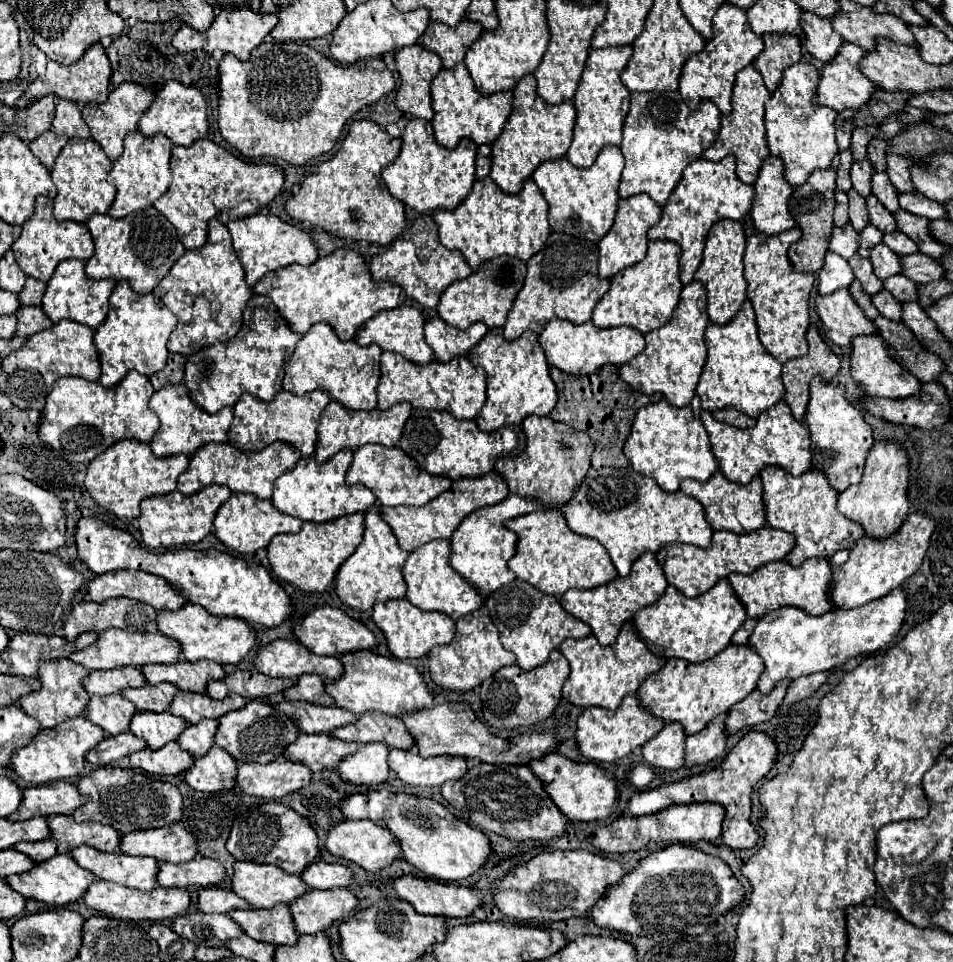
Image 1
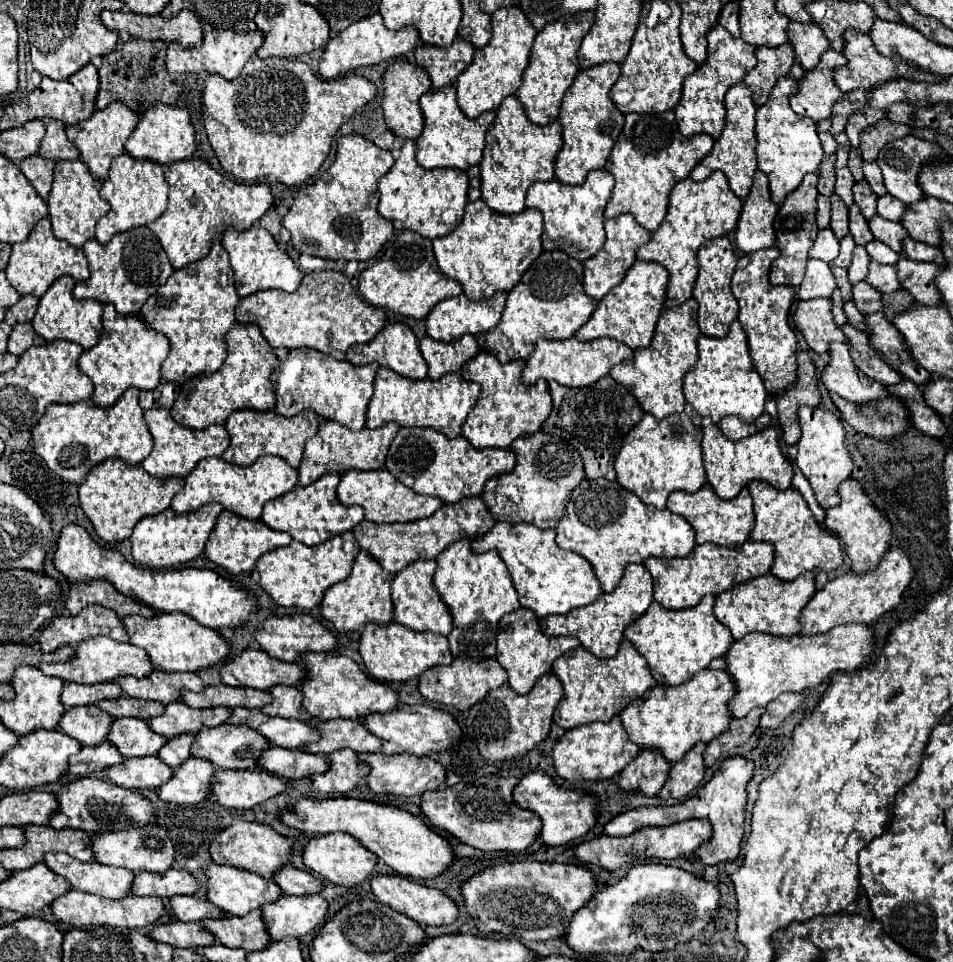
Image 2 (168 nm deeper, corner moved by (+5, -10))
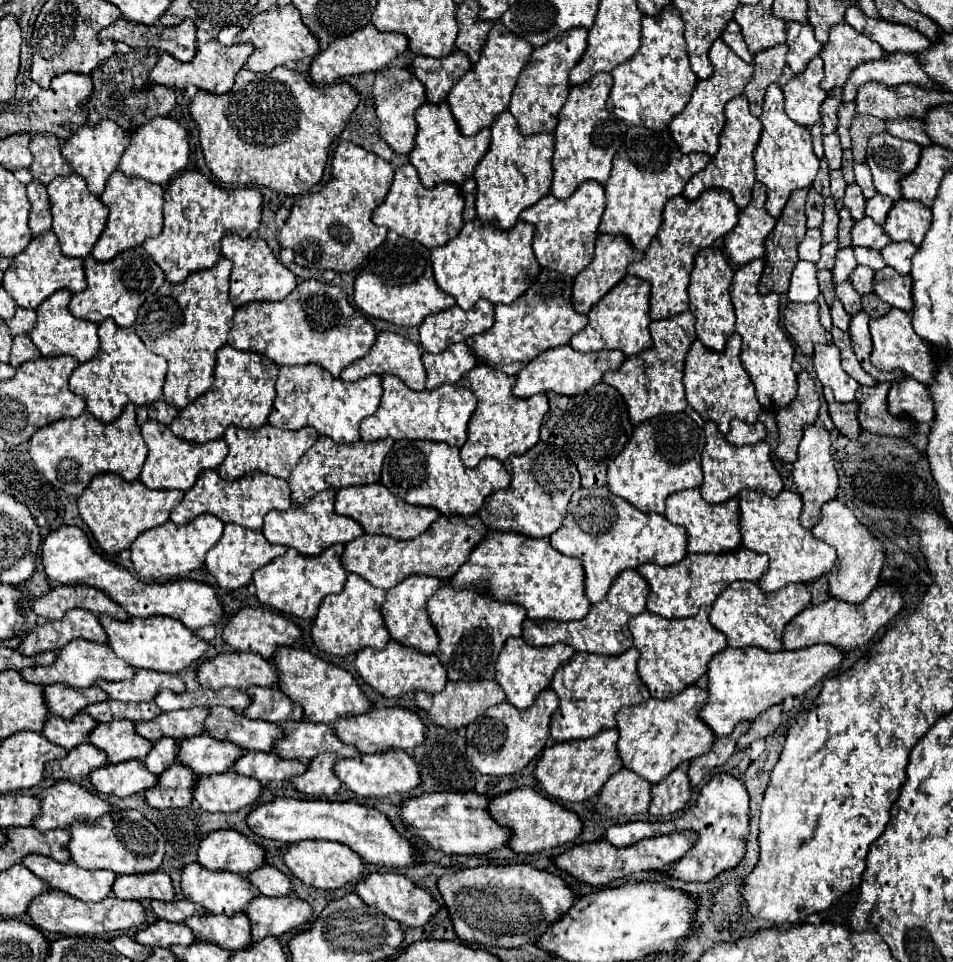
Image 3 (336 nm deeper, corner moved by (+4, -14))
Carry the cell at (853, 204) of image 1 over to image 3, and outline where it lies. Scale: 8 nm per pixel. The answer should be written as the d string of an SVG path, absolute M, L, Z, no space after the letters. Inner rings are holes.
M827 196L825 198L825 210L823 210L823 224L821 224L823 244L837 238L837 226L839 226L839 212L835 208L835 200L831 196Z

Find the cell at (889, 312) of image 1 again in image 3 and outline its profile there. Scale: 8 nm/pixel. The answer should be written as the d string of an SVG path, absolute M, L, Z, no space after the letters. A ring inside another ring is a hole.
M837 300L833 306L831 306L831 316L833 316L833 326L841 328L841 330L849 330L849 322L851 322L851 314L845 312L843 304Z

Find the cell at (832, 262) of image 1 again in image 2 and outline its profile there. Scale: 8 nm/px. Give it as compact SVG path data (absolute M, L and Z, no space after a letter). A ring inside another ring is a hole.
M808 260L806 274L796 290L798 300L828 298L834 290L836 290L836 282L830 272L830 264L822 262L822 260Z

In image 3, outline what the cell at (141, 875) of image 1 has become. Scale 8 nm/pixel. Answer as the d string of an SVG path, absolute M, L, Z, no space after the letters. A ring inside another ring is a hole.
M35 854L23 858L23 866L27 866L39 878L47 880L51 888L85 902L99 902L111 896L111 886L117 878L111 870L85 870L77 864L61 864L53 858Z

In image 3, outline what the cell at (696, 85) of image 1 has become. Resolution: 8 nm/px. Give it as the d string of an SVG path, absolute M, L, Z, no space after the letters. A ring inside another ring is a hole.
M717 38L709 50L709 62L713 66L713 74L707 80L699 80L695 84L693 96L689 100L689 104L683 108L681 114L677 114L669 126L671 136L675 138L675 142L679 144L679 148L689 154L689 152L707 152L711 156L715 156L717 148L719 148L719 134L725 126L725 114L723 108L725 104L739 96L745 88L745 84L751 80L753 76L753 66L745 60L741 60L737 54L733 54L733 50L721 40Z

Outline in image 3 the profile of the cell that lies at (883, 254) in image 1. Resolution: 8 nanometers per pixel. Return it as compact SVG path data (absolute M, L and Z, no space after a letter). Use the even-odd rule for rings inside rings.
M841 248L839 254L837 254L837 262L835 262L835 268L833 268L833 278L835 282L845 282L849 280L851 272L857 268L857 262L855 262L855 256L853 256L853 248Z

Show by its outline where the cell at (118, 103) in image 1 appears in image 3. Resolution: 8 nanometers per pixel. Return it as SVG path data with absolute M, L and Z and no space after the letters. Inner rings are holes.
M105 118L97 126L87 126L85 124L85 126L77 128L71 134L71 138L63 144L61 152L67 158L67 162L71 164L73 172L77 172L77 174L81 174L85 178L89 190L95 196L101 196L109 174L117 168L119 158L121 158L121 154L125 152L127 146L129 146L129 132L123 130L117 122L111 122L109 118Z

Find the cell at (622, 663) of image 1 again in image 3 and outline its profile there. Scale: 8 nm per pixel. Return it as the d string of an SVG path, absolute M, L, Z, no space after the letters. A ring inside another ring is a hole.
M629 648L627 652L623 652L619 656L595 656L595 654L587 653L582 656L577 654L569 662L561 664L553 676L553 682L551 682L551 688L559 696L559 708L551 716L551 736L559 742L591 738L601 730L615 728L615 724L617 724L615 714L621 706L635 706L635 704L651 698L647 686L643 684L643 680L637 674L637 658L639 658L639 650Z

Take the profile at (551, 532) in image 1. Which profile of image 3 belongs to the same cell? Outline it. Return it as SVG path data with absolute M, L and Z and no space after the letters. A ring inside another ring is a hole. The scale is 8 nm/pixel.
M489 532L471 550L467 562L451 578L453 586L473 586L491 592L497 600L525 606L531 620L581 620L591 604L585 596L583 562L563 556L549 546L547 538L527 538L519 532Z

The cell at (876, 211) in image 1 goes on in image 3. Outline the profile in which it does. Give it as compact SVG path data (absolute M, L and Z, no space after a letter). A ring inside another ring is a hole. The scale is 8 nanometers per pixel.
M841 208L839 210L839 216L841 216L841 222L839 222L839 248L849 248L851 246L851 228L855 224L855 220L851 218L851 212L847 208Z

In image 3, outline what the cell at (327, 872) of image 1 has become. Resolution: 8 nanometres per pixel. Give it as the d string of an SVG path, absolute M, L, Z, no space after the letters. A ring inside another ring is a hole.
M263 864L259 870L251 872L249 882L253 882L259 888L259 892L263 892L265 896L289 896L291 894L291 878L269 864Z

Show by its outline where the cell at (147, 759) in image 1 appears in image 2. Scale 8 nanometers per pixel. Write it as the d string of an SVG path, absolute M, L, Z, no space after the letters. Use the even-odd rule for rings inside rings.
M146 756L146 758L130 758L118 766L110 766L106 768L106 774L112 784L118 784L122 788L156 790L160 784L172 778L174 770L166 766L158 756Z

